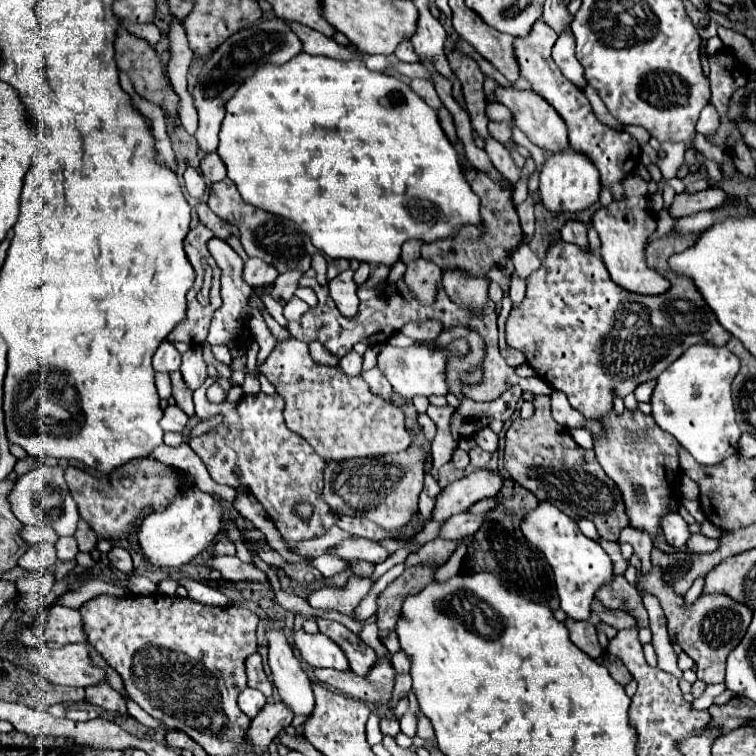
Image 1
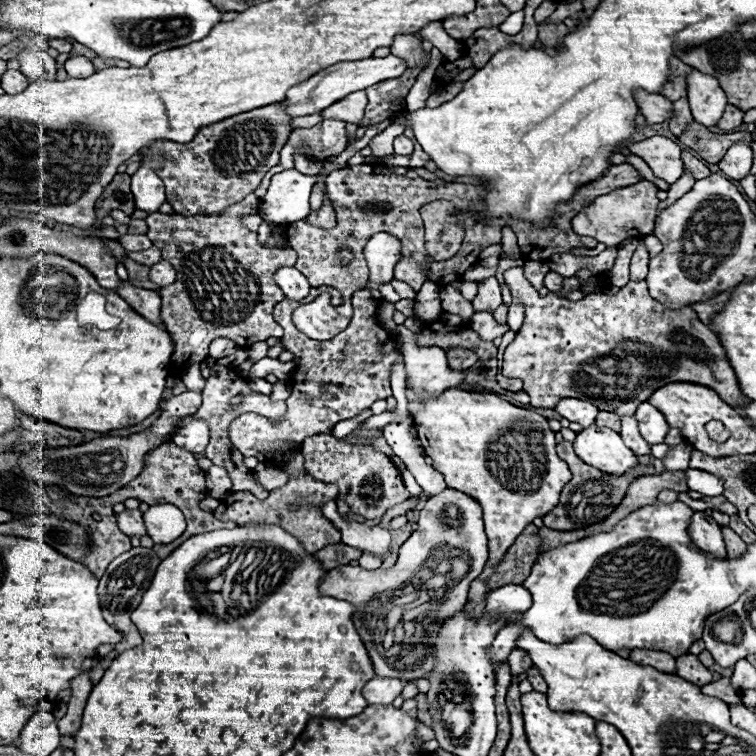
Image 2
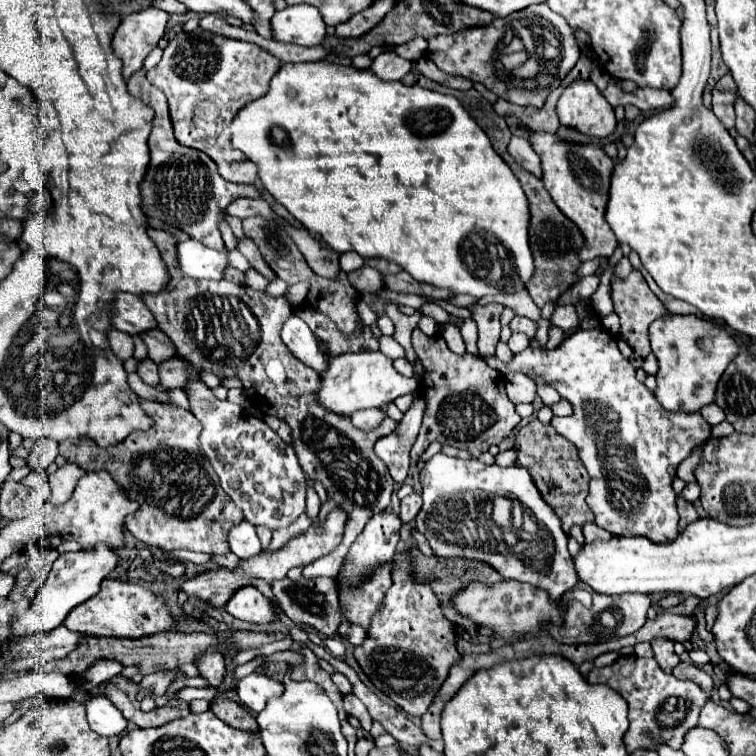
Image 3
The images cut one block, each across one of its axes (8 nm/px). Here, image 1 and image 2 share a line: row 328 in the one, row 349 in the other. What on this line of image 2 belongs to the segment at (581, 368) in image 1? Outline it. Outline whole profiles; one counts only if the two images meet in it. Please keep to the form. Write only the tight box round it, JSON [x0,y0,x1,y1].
[502,268,742,416]

